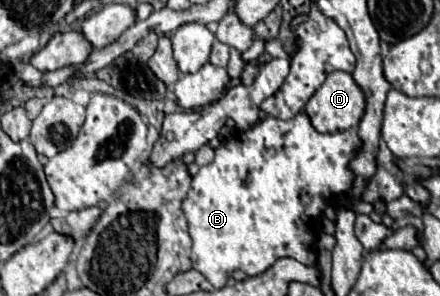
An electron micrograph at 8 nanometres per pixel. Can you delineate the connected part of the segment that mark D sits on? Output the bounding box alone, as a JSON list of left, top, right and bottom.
[305,72,365,132]

